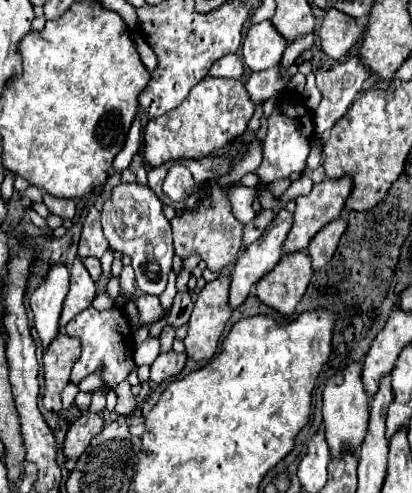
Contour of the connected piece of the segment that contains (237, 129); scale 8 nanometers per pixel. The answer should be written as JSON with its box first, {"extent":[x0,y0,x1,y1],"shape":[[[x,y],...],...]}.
{"extent":[144,77,254,167],"shape":[[[204,77],[184,99],[178,109],[172,109],[144,127],[144,159],[158,167],[174,159],[202,159],[214,149],[222,149],[232,139],[240,137],[254,115],[254,103],[242,81]]]}

